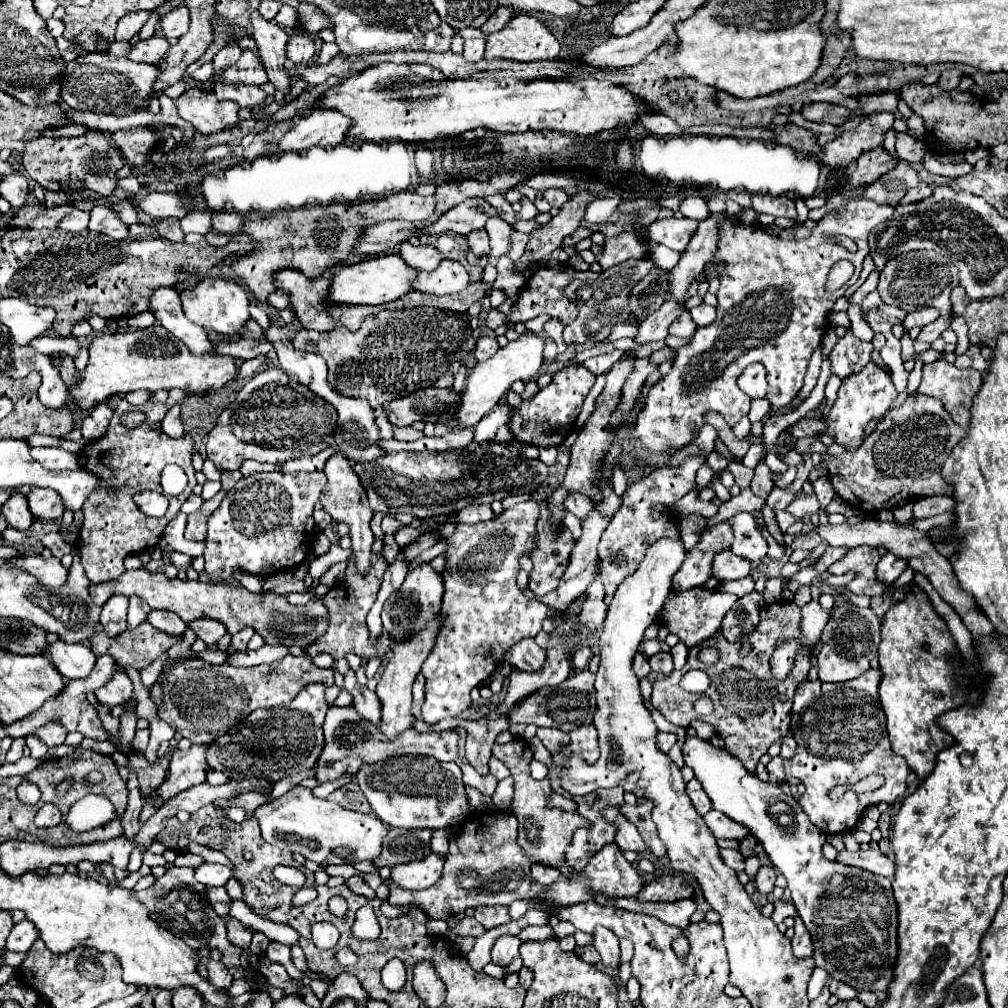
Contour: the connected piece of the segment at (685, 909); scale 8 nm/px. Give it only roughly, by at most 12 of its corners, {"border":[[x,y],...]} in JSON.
{"border":[[595,898],[623,910],[657,916],[665,924],[685,928],[695,912],[691,898],[639,902],[635,898]]}

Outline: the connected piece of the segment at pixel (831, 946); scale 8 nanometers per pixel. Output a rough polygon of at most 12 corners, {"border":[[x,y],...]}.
{"border":[[693,736],[683,760],[713,808],[787,878],[831,978],[887,992],[891,880],[827,860],[777,784]]}

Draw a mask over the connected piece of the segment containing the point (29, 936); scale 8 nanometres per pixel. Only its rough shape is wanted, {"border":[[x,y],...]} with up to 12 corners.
{"border":[[29,920],[13,926],[7,950],[27,952],[37,938]]}

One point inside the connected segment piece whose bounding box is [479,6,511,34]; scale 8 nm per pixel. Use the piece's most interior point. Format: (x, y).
(501, 16)

